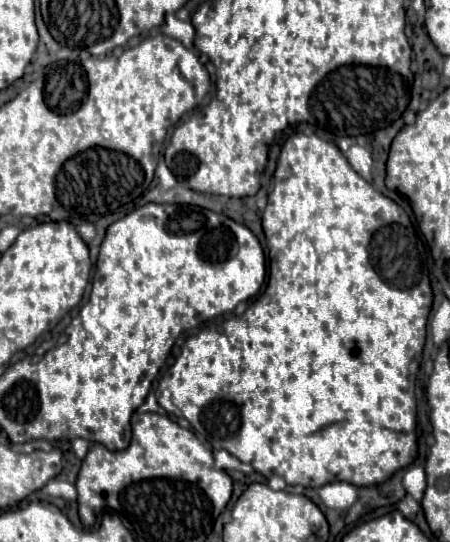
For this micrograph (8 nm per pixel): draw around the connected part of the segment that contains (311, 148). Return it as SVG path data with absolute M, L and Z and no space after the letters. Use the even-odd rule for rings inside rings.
M291 135L281 147L277 169L273 175L273 189L263 211L263 231L269 249L269 281L261 297L257 297L241 317L223 321L221 331L207 327L189 337L175 363L163 373L155 389L159 405L169 413L179 413L191 423L197 435L213 449L227 449L243 463L251 463L261 475L281 475L289 485L303 485L319 489L333 481L347 481L353 485L377 485L391 477L397 469L407 467L417 455L417 421L415 421L415 373L427 333L427 315L433 293L427 269L419 255L419 237L411 225L409 215L393 199L381 195L359 173L351 169L337 145L319 139L317 135Z

